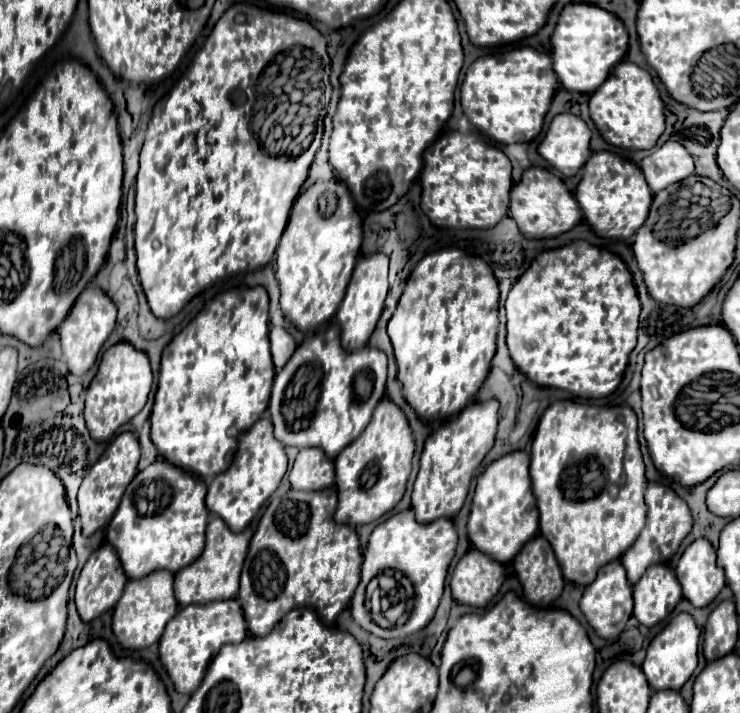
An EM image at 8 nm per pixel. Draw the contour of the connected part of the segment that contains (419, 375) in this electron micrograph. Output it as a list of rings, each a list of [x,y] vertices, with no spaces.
[[[454,247],[426,254],[406,280],[398,308],[388,322],[388,336],[396,354],[398,380],[404,386],[406,402],[422,420],[456,416],[474,400],[488,376],[490,360],[496,352],[498,294],[498,282],[492,268],[484,260],[478,260],[478,256]]]

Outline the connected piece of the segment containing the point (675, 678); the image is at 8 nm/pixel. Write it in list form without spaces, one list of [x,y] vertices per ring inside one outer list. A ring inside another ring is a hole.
[[[680,612],[674,616],[666,628],[650,642],[646,650],[646,658],[642,664],[642,672],[648,678],[648,684],[652,690],[680,690],[684,682],[692,676],[698,664],[698,642],[700,642],[700,630],[694,622],[694,618],[686,612]]]

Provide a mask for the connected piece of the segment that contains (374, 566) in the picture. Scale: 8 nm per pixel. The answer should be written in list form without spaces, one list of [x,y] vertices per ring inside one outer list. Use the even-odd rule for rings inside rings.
[[[404,510],[404,512],[398,512],[394,516],[390,516],[388,520],[380,522],[374,532],[370,534],[370,540],[368,540],[368,546],[364,550],[364,564],[362,564],[362,580],[356,588],[356,594],[352,598],[352,604],[350,604],[350,612],[352,612],[352,618],[358,626],[362,626],[364,630],[368,630],[370,634],[374,636],[380,636],[380,638],[398,638],[398,636],[408,636],[408,634],[414,634],[418,630],[422,630],[432,618],[434,618],[434,612],[438,608],[438,602],[442,598],[442,592],[444,592],[444,580],[446,580],[446,572],[448,572],[448,566],[454,558],[454,552],[456,552],[456,528],[452,524],[452,520],[448,518],[440,518],[436,522],[430,522],[430,524],[420,524],[416,522],[414,518],[414,512],[412,510]],[[384,568],[396,568],[400,572],[404,572],[410,582],[414,584],[414,610],[410,614],[410,618],[406,620],[406,624],[402,626],[392,626],[392,628],[380,628],[372,618],[370,618],[370,612],[366,610],[364,606],[364,590],[366,590],[366,584],[378,574],[382,572]]]

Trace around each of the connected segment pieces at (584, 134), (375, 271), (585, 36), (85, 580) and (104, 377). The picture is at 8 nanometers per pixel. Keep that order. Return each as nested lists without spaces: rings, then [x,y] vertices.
[[[558,114],[550,122],[538,154],[564,176],[574,176],[590,158],[590,128],[580,116]]]
[[[376,252],[372,256],[362,256],[354,268],[346,296],[336,314],[336,320],[342,326],[342,348],[352,352],[352,350],[366,346],[366,342],[368,342],[370,334],[374,332],[376,322],[382,314],[386,292],[388,292],[388,256],[384,252]]]
[[[570,2],[558,14],[558,22],[550,36],[550,42],[554,72],[560,84],[570,92],[592,94],[606,80],[614,64],[626,56],[628,32],[624,22],[616,14],[596,4]]]
[[[102,544],[96,552],[92,552],[88,562],[84,564],[78,584],[76,584],[76,608],[78,608],[80,618],[84,622],[90,622],[90,620],[98,618],[100,614],[112,610],[114,604],[120,600],[126,582],[128,582],[128,578],[122,570],[118,556],[116,556],[116,550],[110,544]]]
[[[118,342],[110,346],[104,352],[98,372],[86,390],[84,418],[92,438],[98,442],[110,440],[122,424],[126,424],[144,408],[150,388],[152,388],[152,370],[150,370],[148,356],[136,350],[128,342]]]

